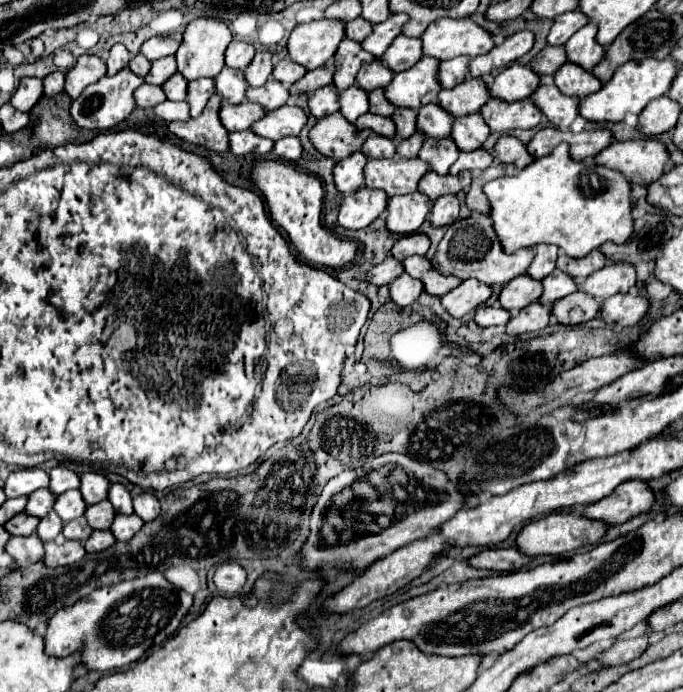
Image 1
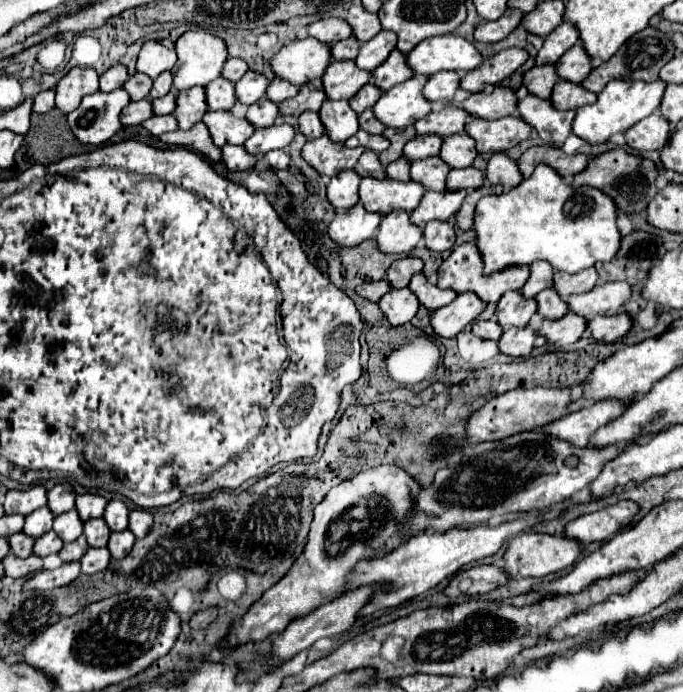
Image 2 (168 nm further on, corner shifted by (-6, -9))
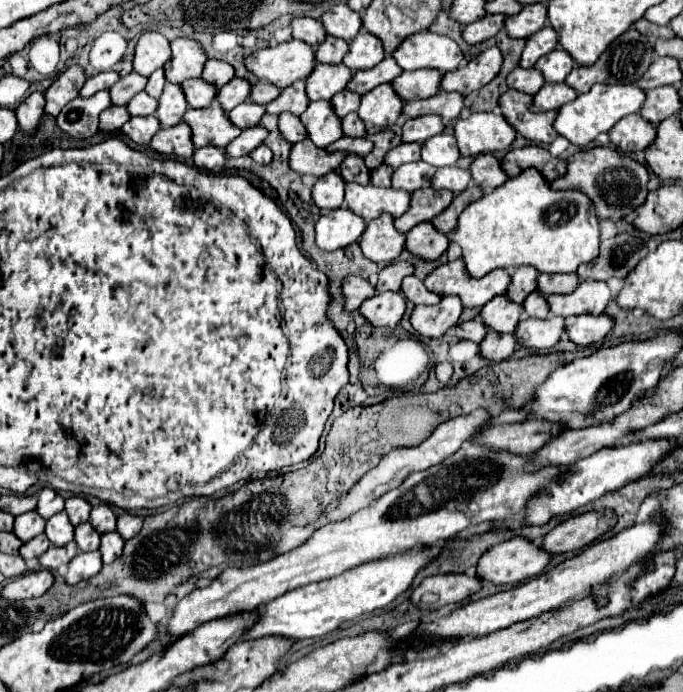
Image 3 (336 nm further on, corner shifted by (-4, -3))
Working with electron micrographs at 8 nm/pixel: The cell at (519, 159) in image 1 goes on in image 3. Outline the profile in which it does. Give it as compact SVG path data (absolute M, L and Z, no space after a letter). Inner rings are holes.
M488 153L474 157L474 161L470 165L470 173L472 173L474 183L480 185L484 191L500 187L508 179L504 169L500 167L500 161Z

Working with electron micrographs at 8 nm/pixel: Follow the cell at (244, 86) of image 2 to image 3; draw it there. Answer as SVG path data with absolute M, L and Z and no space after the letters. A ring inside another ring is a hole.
M234 77L234 79L230 79L224 87L218 89L216 99L218 99L220 107L228 113L228 111L234 109L236 105L244 103L244 101L248 99L248 93L250 93L250 85L248 85L248 81Z

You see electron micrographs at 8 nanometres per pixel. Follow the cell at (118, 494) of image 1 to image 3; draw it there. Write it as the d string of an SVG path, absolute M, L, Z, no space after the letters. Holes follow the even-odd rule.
M100 503L90 511L90 523L98 533L108 533L116 529L116 515L112 513L110 505Z

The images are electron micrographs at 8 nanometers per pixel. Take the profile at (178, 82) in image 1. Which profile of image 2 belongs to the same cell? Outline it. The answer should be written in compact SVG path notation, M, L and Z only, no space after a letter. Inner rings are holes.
M170 91L168 95L154 99L154 113L156 115L164 115L164 113L172 113L176 109L176 91Z

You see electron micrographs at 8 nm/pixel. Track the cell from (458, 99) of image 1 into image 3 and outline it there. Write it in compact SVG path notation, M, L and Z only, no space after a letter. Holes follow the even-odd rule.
M424 115L416 119L408 119L402 127L402 141L404 143L424 143L426 139L444 131L442 117Z

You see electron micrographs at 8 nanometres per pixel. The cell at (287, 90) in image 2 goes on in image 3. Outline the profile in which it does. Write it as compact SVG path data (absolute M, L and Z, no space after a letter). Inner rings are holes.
M258 81L252 89L250 89L250 101L252 103L258 103L258 105L266 105L270 101L274 101L278 97L280 89L272 83L266 83L266 81Z

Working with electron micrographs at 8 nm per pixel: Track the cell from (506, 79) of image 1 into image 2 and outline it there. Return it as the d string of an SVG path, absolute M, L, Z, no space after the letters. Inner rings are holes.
M496 85L482 93L474 93L470 99L460 103L460 107L466 107L466 111L470 111L476 117L500 119L500 117L516 113L518 95L512 87Z

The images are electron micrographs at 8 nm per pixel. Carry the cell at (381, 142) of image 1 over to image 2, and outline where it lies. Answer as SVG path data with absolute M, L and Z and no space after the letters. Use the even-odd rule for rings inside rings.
M366 149L358 161L358 167L354 167L356 173L360 177L376 177L376 179L382 179L386 177L386 167L382 165L382 161L378 159L378 153L376 151L370 151Z

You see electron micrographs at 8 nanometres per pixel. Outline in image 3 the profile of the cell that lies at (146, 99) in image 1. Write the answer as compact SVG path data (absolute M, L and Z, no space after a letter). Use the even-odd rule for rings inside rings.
M108 107L104 109L104 113L100 113L100 131L104 133L112 133L118 131L124 121L128 121L130 115L126 111L126 107Z

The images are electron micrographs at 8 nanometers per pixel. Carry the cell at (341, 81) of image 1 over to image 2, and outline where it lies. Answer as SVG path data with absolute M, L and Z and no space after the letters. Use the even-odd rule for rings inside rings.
M332 61L322 77L328 99L352 99L360 87L374 81L370 71L364 71L356 61Z

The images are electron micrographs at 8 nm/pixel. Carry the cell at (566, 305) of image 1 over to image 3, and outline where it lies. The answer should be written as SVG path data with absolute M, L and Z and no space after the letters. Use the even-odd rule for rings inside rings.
M526 317L518 323L514 335L522 347L530 349L548 349L554 347L564 333L564 319L548 317L548 319L532 319Z

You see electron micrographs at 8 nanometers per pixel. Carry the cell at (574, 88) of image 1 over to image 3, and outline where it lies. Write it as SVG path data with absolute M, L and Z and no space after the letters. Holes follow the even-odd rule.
M544 83L540 91L534 95L534 101L530 105L532 113L544 113L558 109L560 105L566 105L576 99L576 91L564 83Z

